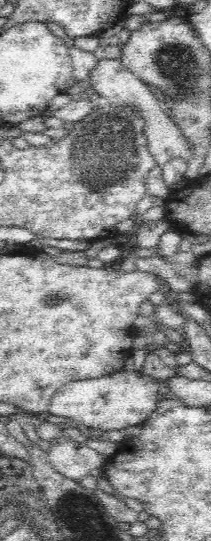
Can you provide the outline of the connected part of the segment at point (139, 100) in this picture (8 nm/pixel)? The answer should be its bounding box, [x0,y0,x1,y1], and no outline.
[89,58,192,166]

